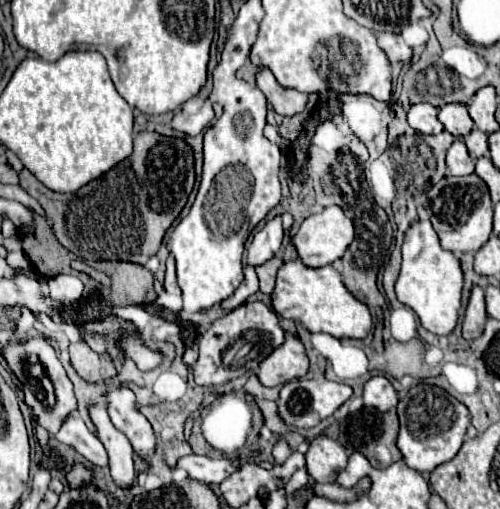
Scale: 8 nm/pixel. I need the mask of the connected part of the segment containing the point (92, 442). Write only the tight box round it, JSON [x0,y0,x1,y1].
[56,414,108,468]

